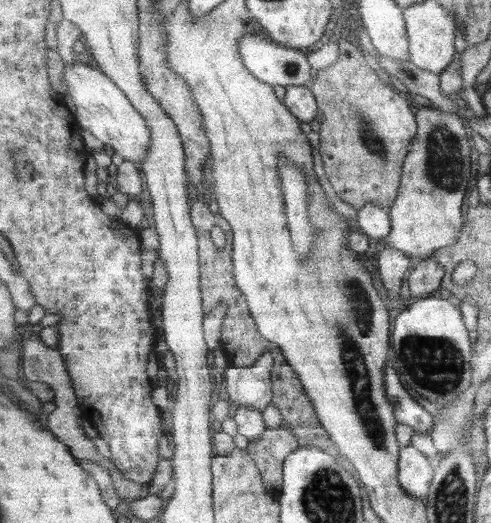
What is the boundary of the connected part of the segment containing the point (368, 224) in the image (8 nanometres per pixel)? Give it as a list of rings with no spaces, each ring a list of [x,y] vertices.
[[[370,202],[365,208],[358,210],[356,221],[358,224],[355,226],[372,241],[378,238],[387,241],[390,236],[392,226],[390,212],[377,204]]]

